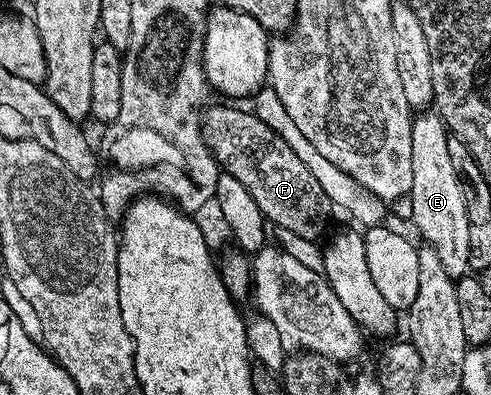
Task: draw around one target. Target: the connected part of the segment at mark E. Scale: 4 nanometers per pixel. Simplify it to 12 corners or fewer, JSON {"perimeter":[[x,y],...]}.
{"perimeter":[[436,113],[412,121],[412,219],[455,281],[470,220]]}

